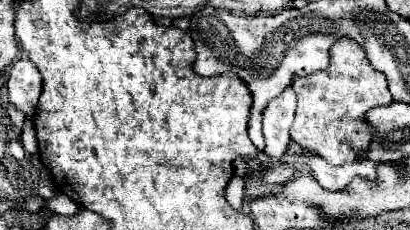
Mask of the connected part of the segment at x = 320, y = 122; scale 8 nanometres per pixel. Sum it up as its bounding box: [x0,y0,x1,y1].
[290,39,394,165]

